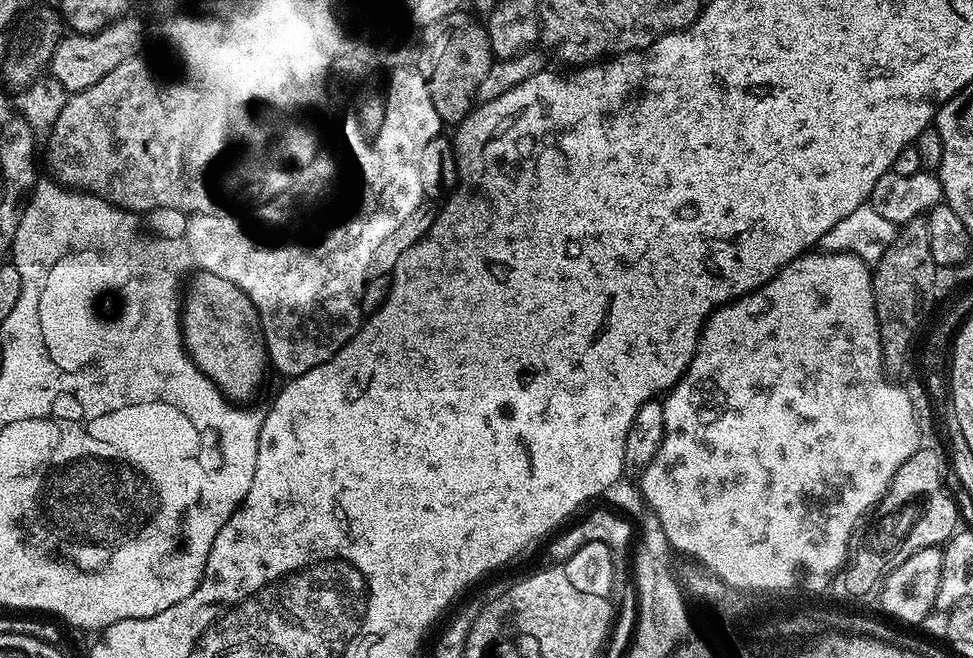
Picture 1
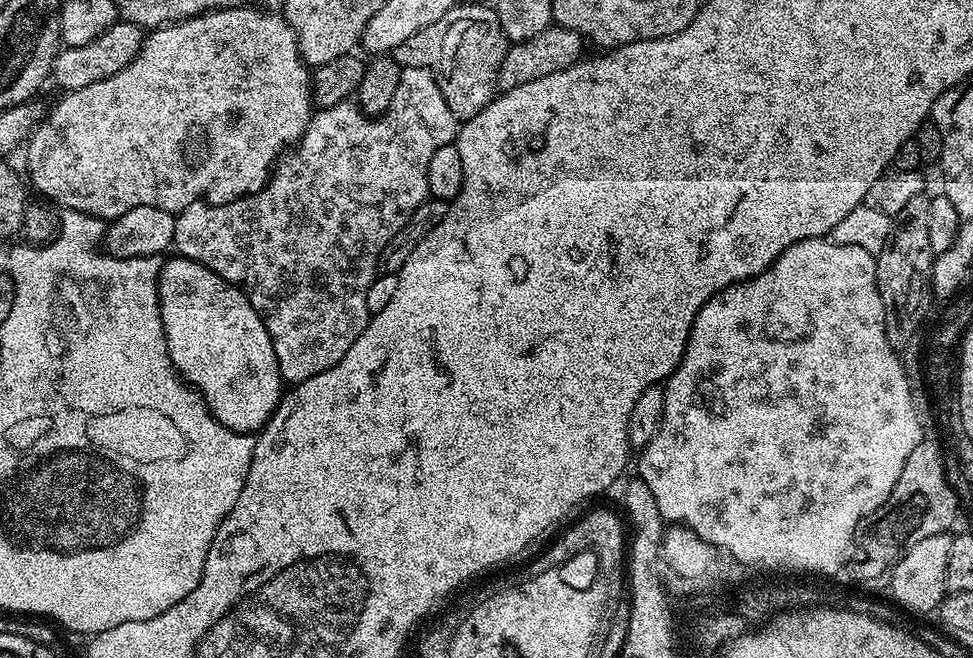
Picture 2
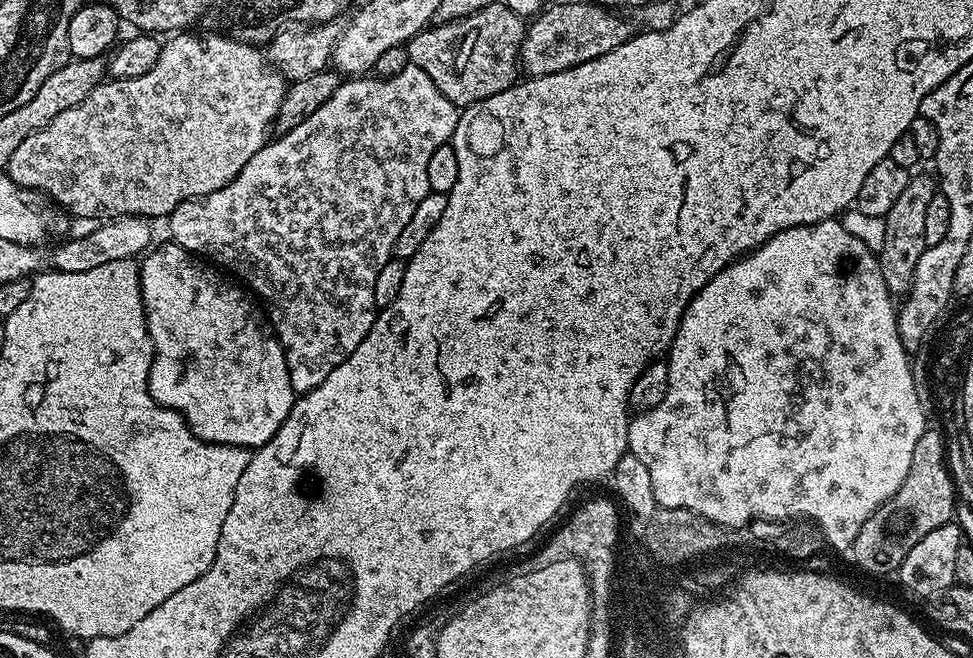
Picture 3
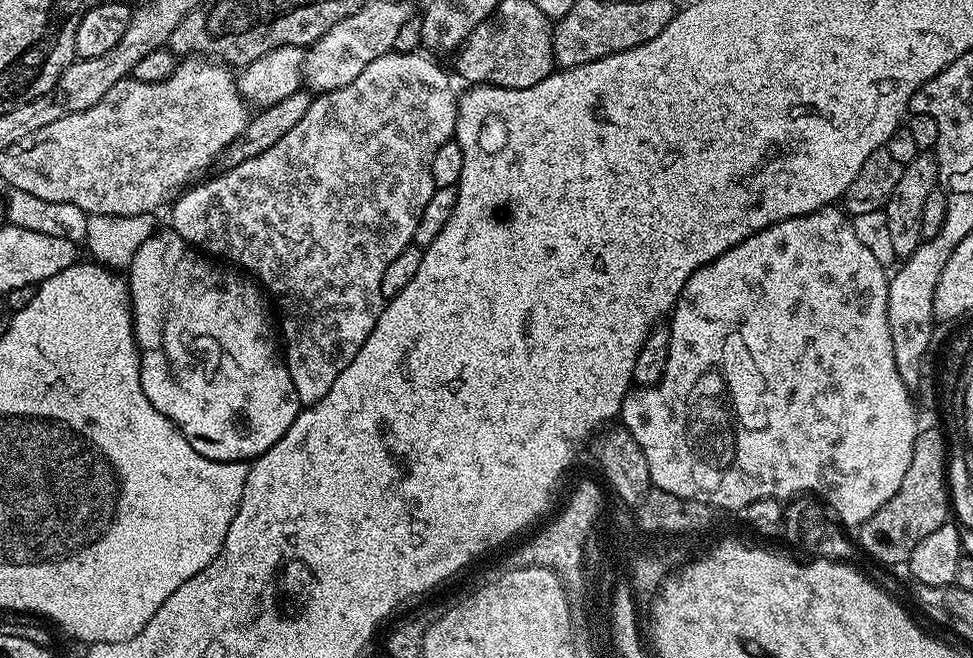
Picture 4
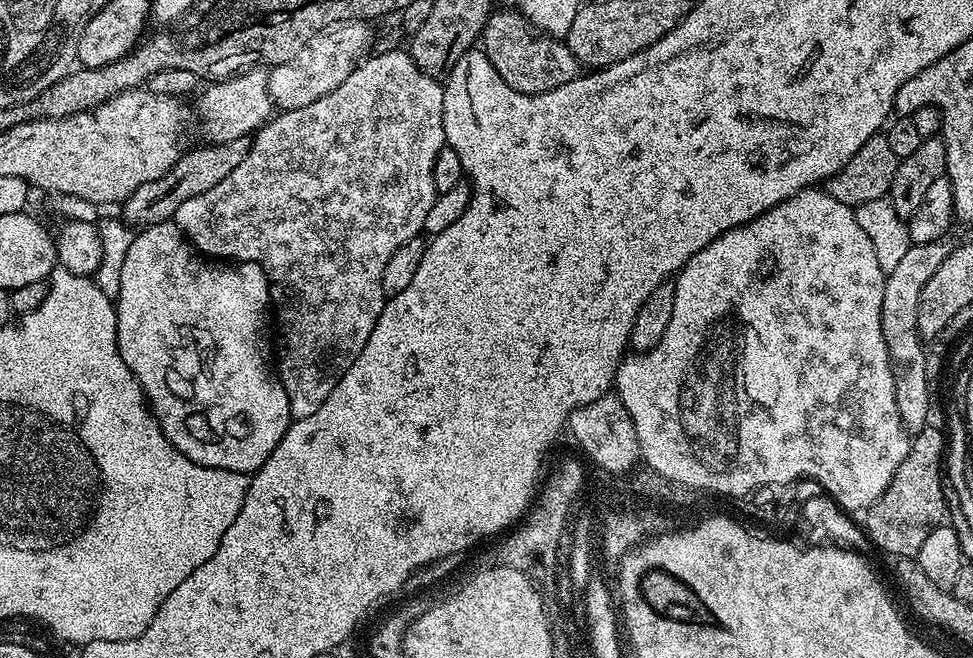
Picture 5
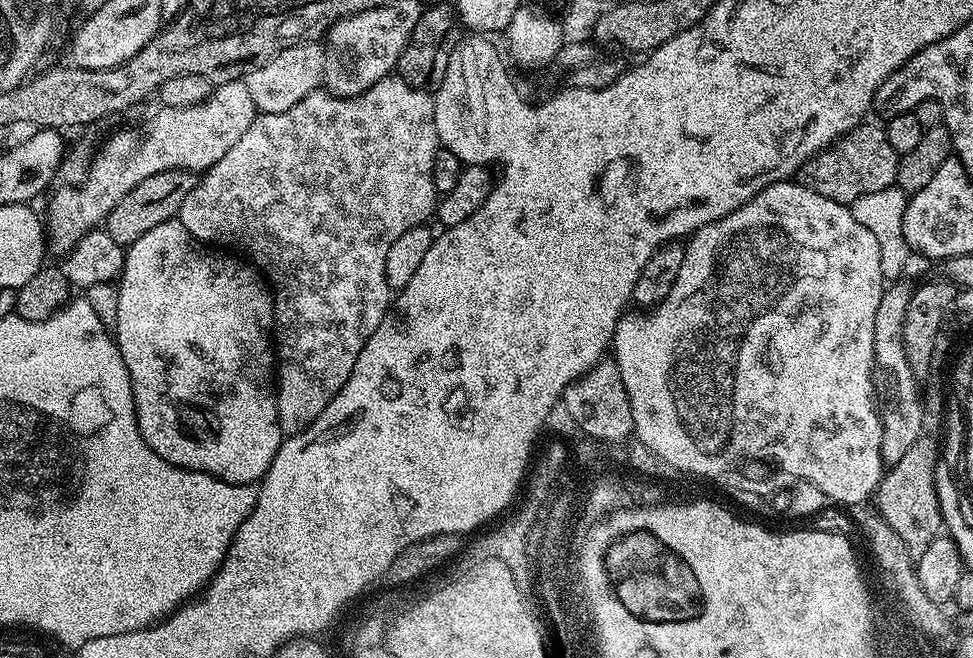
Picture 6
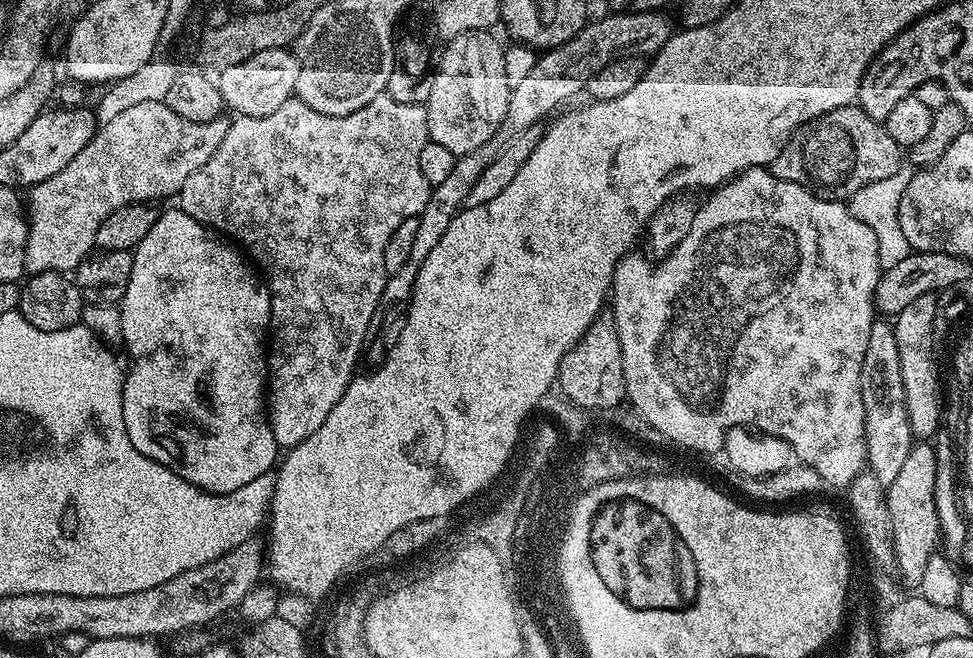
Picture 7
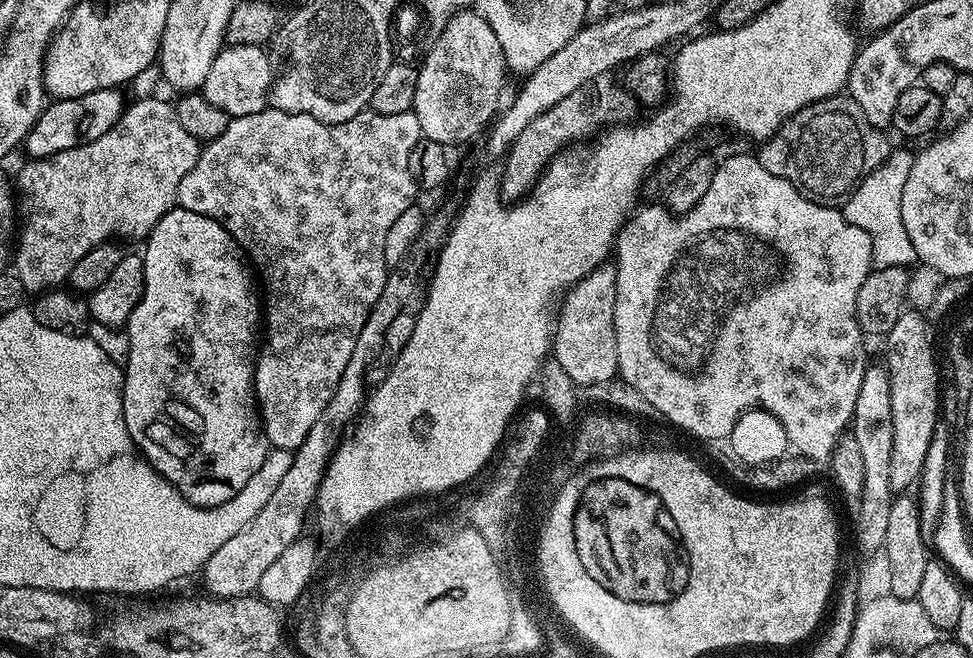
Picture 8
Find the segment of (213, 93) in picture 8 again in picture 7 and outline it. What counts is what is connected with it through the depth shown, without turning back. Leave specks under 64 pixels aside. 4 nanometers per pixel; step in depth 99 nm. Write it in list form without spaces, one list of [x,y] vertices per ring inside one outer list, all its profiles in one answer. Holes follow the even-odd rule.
[[[267,48],[234,66],[226,66],[215,77],[218,90],[225,105],[233,108],[236,116],[262,118],[274,114],[282,102],[293,99],[296,91],[296,70],[298,61],[288,48]]]

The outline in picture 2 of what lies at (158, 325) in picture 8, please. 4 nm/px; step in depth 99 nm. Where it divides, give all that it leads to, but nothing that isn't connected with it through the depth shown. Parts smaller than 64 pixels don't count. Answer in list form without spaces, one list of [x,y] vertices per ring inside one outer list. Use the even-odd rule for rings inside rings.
[[[179,254],[173,255],[173,260],[166,260],[160,266],[160,278],[158,280],[158,294],[160,295],[160,317],[162,318],[162,326],[166,334],[166,346],[168,347],[168,357],[176,372],[180,375],[184,383],[189,384],[191,388],[195,388],[204,398],[204,405],[210,410],[210,414],[218,422],[222,422],[222,426],[227,428],[232,434],[256,434],[263,429],[276,412],[282,399],[282,393],[285,391],[285,381],[280,379],[280,367],[278,366],[278,358],[274,354],[274,342],[270,338],[270,334],[264,325],[264,319],[254,310],[254,306],[250,306],[250,302],[246,298],[246,294],[240,288],[236,288],[229,280],[224,280],[218,274],[214,274],[214,270],[210,270],[206,266],[202,266],[198,262],[194,262],[190,258]]]

